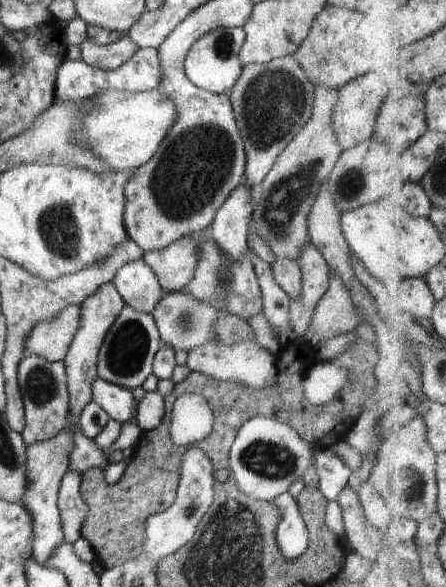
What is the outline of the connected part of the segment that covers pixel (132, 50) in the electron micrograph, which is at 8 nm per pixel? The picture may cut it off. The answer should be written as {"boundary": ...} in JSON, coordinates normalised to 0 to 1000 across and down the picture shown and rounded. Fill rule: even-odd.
{"boundary":[[[274,61],[265,70],[240,78],[211,77],[195,66],[177,82],[184,89],[186,106],[244,121],[256,121],[271,111],[285,109],[285,104],[294,102],[314,83],[285,61]]]}

